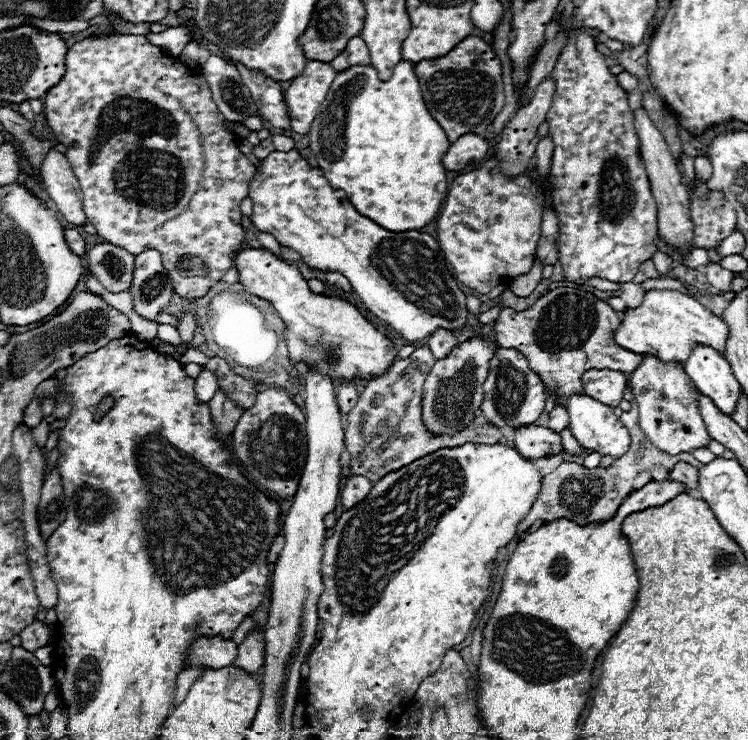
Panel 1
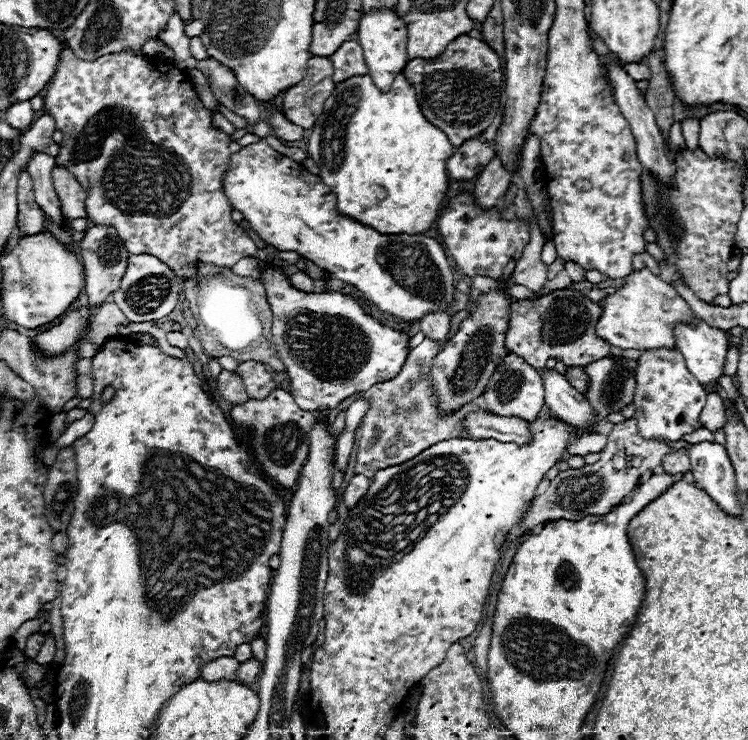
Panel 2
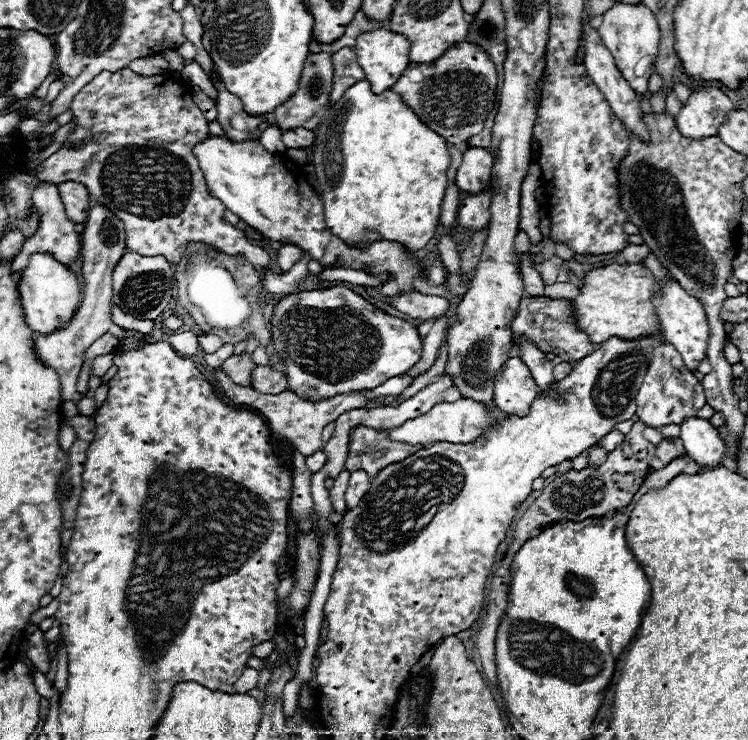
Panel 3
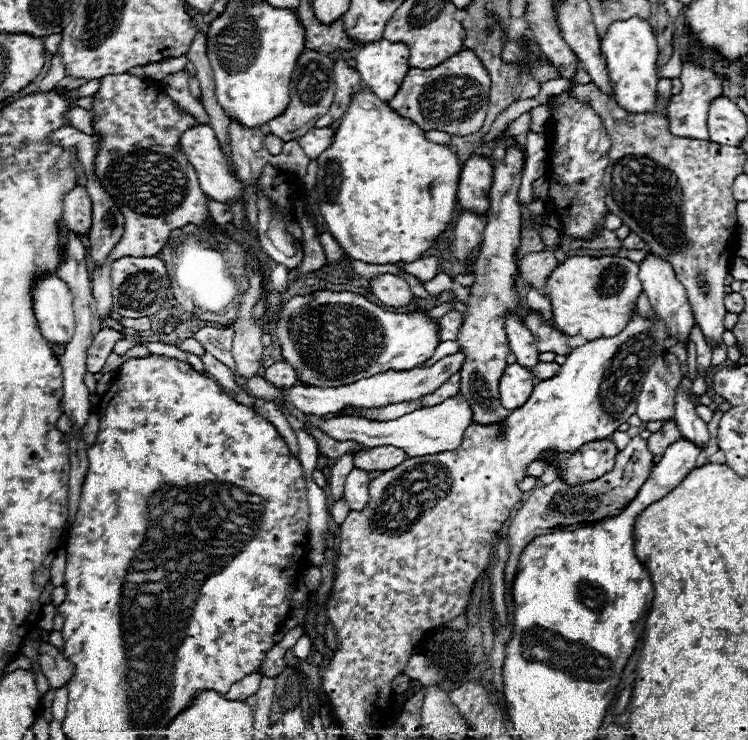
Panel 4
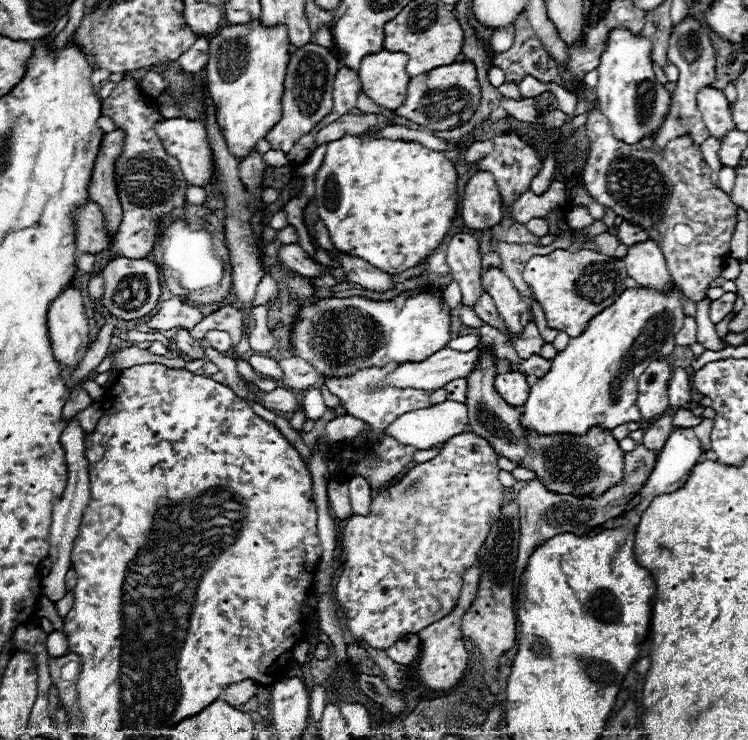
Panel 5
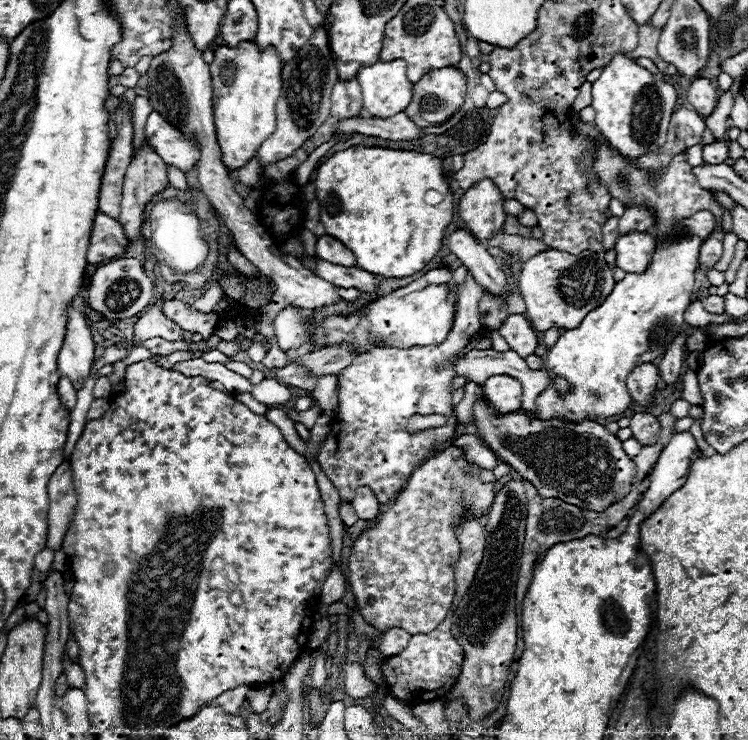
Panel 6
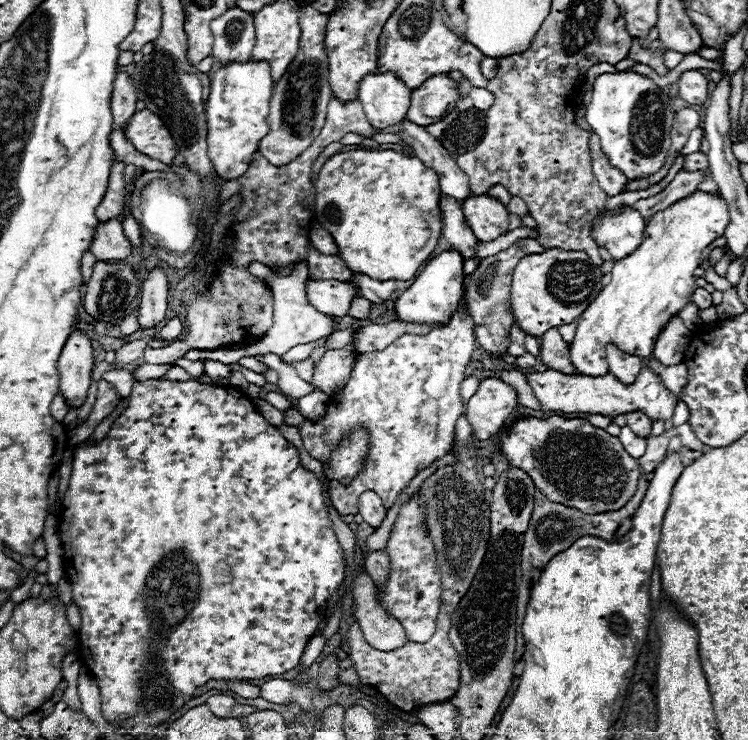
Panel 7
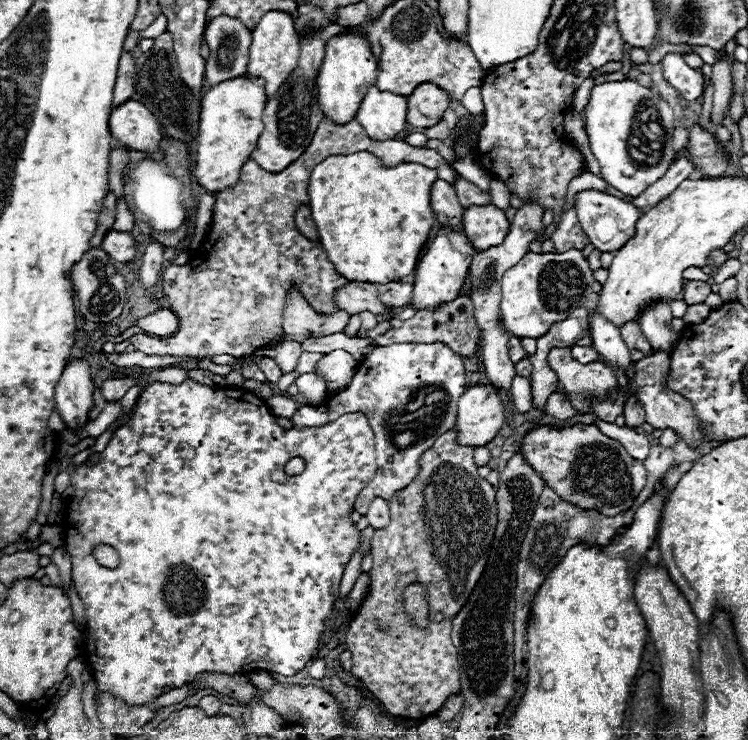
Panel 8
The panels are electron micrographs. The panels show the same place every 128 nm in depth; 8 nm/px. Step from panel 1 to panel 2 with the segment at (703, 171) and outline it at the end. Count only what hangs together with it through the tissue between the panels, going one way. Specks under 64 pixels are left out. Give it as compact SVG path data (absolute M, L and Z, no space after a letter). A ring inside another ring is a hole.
M688 118L684 124L682 124L682 130L684 130L684 140L686 140L686 146L690 150L696 150L698 148L698 134L700 134L700 124L696 118Z

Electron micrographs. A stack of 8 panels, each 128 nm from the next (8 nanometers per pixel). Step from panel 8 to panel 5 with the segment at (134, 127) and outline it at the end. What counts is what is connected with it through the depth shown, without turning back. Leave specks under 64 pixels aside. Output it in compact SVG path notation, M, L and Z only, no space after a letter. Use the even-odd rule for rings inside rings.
M168 118L156 124L156 134L162 138L166 152L178 158L190 184L200 188L212 184L212 150L202 120Z

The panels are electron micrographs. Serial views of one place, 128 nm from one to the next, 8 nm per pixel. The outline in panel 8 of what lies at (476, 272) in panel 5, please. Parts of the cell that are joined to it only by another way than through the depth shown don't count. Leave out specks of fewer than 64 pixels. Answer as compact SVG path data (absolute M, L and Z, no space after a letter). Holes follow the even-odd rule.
M442 342L378 346L362 358L352 382L342 392L324 400L320 406L298 408L292 422L296 428L318 428L350 412L362 412L368 418L376 436L376 474L354 500L354 510L364 516L372 498L382 496L384 500L390 500L394 492L406 488L406 484L418 476L420 456L434 446L438 436L454 428L458 400L466 388L464 358ZM414 396L418 396L418 410L408 412L408 404L414 402ZM392 418L402 420L402 430L396 430Z

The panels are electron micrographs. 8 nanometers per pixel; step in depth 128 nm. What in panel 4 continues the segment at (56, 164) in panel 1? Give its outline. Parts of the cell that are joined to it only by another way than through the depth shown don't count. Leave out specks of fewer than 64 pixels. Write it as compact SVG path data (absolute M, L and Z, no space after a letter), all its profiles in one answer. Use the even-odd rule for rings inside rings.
M74 186L64 196L64 224L76 234L88 234L92 226L92 200L84 186Z

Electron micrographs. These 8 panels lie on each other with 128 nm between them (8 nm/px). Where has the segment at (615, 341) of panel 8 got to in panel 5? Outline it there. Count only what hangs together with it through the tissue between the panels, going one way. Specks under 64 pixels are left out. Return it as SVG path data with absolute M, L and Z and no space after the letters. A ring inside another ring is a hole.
M654 360L638 380L638 408L644 418L664 414L668 408L668 382L672 364L666 360Z

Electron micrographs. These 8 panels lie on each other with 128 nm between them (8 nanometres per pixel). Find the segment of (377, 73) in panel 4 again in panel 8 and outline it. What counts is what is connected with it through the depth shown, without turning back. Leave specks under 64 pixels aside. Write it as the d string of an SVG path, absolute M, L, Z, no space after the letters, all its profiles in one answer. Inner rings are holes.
M370 86L358 108L356 118L370 138L392 140L404 130L406 114L408 114L406 96L382 92L376 86Z

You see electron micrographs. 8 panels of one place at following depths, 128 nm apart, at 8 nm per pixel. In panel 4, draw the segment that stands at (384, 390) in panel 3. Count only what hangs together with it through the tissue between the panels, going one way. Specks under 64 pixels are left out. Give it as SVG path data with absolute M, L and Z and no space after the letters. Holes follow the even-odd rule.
M456 340L440 342L440 344L438 344L438 348L434 350L434 356L432 356L430 360L426 360L424 364L420 364L420 366L432 366L432 364L434 364L434 362L438 362L440 358L450 356L450 354L456 354L456 352L460 352L460 348L458 348L458 342L456 342Z

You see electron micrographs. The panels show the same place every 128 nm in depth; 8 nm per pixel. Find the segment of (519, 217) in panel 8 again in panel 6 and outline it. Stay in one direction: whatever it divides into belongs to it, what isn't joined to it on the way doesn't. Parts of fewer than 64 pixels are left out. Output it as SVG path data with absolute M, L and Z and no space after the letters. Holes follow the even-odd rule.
M484 292L480 300L480 324L486 330L498 330L502 320L508 316L508 308L500 298L492 298L488 292Z

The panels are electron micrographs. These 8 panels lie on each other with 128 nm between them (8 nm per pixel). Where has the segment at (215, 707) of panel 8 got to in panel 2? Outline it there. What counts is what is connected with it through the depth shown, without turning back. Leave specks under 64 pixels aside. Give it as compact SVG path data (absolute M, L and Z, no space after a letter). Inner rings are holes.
M252 656L252 658L248 658L246 662L240 662L240 668L238 668L238 672L236 672L236 676L238 676L238 680L242 682L242 684L250 684L250 682L254 682L258 676L260 676L260 662Z

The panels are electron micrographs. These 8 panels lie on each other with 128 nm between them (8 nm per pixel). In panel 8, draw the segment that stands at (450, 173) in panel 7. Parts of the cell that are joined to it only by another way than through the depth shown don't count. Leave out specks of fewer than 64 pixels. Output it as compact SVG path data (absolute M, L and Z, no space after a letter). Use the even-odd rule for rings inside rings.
M460 176L452 186L454 186L454 190L456 190L456 194L458 194L458 200L460 200L460 204L462 204L464 208L468 208L468 206L472 206L472 204L486 206L486 204L492 202L490 194L484 194L482 190L478 190L472 182L468 182L468 180L462 178L462 176Z

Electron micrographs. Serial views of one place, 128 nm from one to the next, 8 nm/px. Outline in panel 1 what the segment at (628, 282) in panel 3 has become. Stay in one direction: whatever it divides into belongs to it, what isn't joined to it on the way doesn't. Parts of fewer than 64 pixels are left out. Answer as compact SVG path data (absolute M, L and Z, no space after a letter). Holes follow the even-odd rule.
M648 290L644 302L636 310L628 310L624 320L614 336L616 344L636 352L636 354L654 354L662 362L682 362L686 364L692 344L712 346L722 356L726 354L726 340L728 340L728 326L726 322L704 308L692 296L684 296L676 290Z

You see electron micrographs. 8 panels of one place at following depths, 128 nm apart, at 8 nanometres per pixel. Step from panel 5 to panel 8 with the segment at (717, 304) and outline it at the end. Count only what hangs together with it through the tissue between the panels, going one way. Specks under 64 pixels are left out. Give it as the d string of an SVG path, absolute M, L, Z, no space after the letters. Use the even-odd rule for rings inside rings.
M686 282L686 286L684 286L684 300L690 306L702 304L708 294L710 294L710 284L706 284L706 282Z

